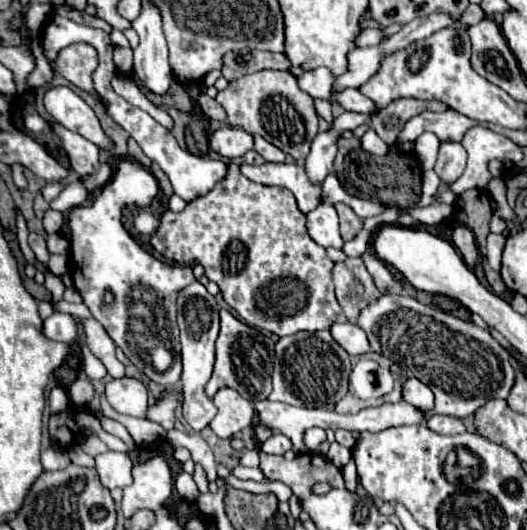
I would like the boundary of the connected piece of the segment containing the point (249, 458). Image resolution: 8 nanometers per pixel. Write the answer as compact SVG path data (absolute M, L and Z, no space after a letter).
M255 448L253 450L243 450L241 456L239 456L239 464L257 468L259 466L259 450L255 450Z

